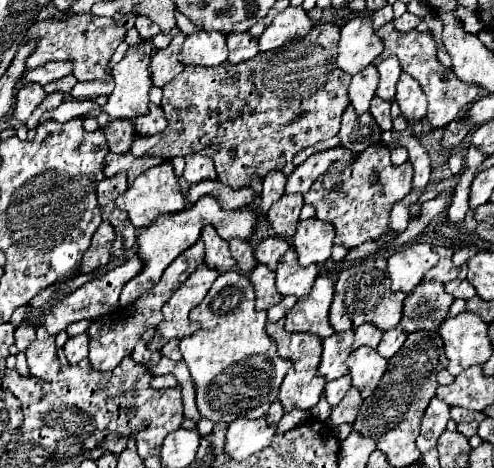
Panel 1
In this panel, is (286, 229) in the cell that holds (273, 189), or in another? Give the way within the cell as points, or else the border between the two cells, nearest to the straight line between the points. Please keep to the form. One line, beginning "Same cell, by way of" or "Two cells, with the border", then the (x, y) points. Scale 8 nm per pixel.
Two cells, with the border (264, 215), (265, 213), (268, 213), (268, 210), (272, 207), (272, 204), (274, 204), (276, 200), (279, 200), (285, 193)

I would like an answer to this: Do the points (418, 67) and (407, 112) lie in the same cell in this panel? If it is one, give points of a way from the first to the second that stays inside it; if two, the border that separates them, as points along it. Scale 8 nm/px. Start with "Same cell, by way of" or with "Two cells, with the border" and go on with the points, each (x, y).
Two cells, with the border (403, 71), (420, 83), (426, 95), (428, 101), (426, 120)

